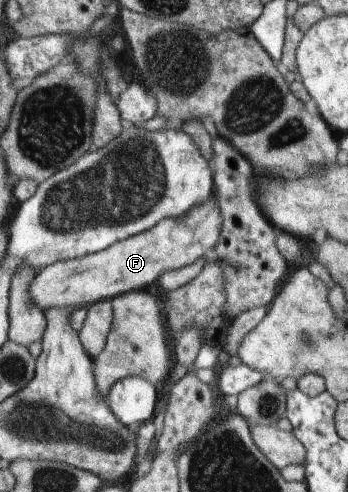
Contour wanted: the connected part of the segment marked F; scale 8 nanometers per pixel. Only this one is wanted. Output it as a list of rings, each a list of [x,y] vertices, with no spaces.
[[[207,197],[181,218],[168,218],[148,231],[112,244],[108,249],[38,271],[30,286],[33,302],[45,312],[51,307],[82,308],[145,288],[164,272],[192,265],[202,256],[208,256],[220,239],[222,225],[223,217],[216,197]]]

